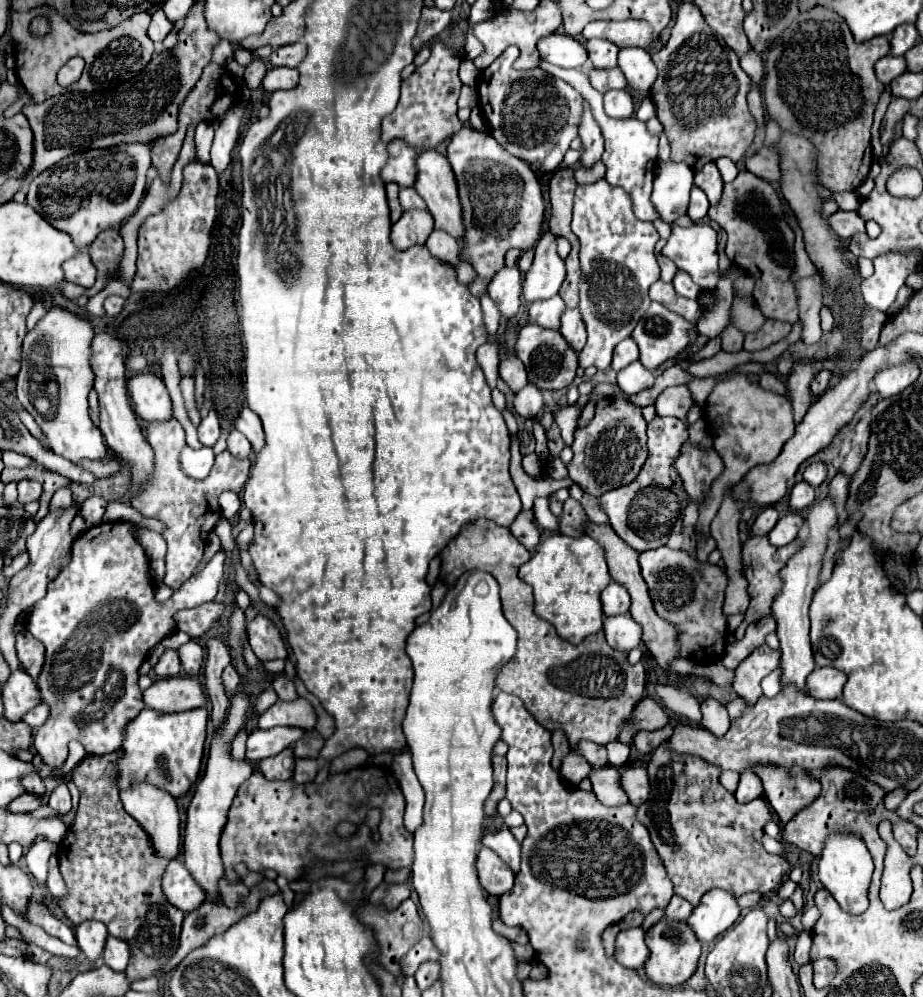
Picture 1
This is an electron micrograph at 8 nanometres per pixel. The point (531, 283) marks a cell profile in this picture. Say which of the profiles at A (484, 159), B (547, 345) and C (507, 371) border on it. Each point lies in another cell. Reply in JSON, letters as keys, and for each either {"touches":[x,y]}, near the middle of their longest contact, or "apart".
{"A":{"touches":[538,237]},"B":"apart","C":"apart"}

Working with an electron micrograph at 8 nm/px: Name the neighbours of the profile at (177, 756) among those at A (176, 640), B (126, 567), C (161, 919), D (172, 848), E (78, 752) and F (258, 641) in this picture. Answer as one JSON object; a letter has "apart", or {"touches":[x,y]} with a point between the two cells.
{"A":"apart","B":{"touches":[126,723]},"C":{"touches":[115,772]},"D":{"touches":[151,785]},"E":"apart","F":"apart"}

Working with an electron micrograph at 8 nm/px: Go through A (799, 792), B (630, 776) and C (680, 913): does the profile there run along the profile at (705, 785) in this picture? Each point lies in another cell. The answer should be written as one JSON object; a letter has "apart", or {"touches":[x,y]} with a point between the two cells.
{"A":{"touches":[768,805]},"B":{"touches":[649,787]},"C":{"touches":[684,899]}}

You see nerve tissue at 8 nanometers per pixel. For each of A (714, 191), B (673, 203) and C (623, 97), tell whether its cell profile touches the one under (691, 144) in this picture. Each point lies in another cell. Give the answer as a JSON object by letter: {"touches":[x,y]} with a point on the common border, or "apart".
{"A":{"touches":[703,166]},"B":{"touches":[683,162]},"C":"apart"}

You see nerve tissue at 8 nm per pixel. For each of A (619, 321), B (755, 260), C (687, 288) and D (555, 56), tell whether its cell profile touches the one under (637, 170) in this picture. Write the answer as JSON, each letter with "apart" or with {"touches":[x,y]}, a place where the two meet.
{"A":{"touches":[628,197]},"B":"apart","C":"apart","D":{"touches":[562,67]}}

